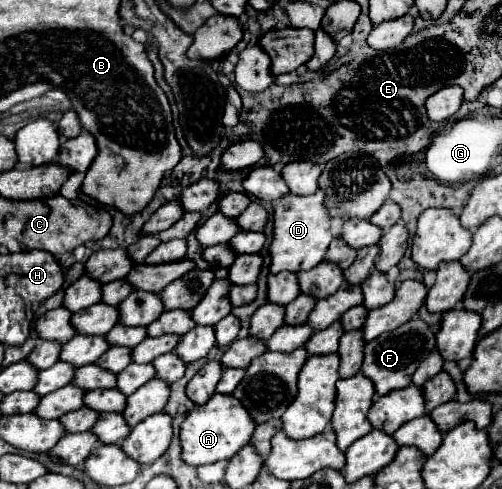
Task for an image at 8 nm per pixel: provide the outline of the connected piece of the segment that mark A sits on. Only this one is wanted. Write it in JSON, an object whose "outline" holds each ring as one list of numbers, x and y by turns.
{"outline":[[214,394,202,406,196,406,180,428,180,442,182,442,182,460,190,466,212,464,220,460,228,460,242,446,250,442,250,434,254,434,256,422,246,414,246,408,232,396,232,394]]}

